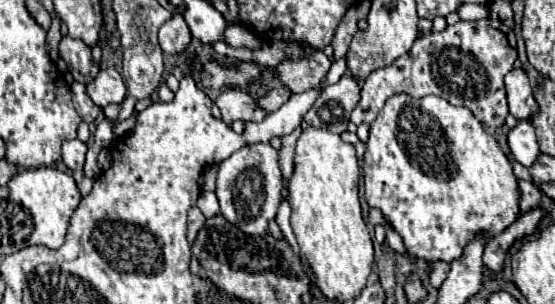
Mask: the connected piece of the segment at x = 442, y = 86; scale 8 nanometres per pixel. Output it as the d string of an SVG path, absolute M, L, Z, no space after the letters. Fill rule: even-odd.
M483 18L477 22L459 20L457 24L447 26L443 32L433 30L429 34L421 34L407 54L399 56L393 64L377 68L369 74L361 88L361 100L351 114L351 122L355 122L357 126L361 122L371 124L389 96L405 92L415 98L427 94L443 96L453 106L469 108L481 124L497 128L505 124L505 118L509 114L503 78L513 70L515 60L515 34L497 18Z

